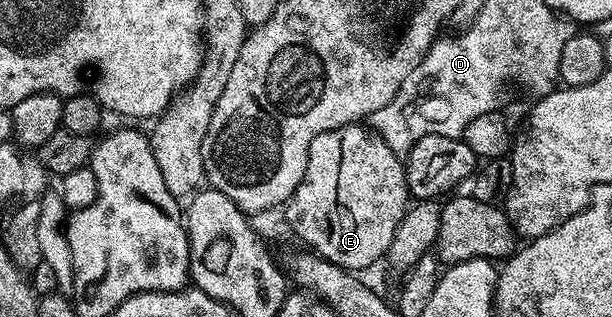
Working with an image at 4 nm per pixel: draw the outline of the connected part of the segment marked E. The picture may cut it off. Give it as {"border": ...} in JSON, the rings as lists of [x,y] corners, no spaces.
{"border":[[[361,122],[349,123],[328,133],[320,133],[320,137],[312,141],[308,149],[307,171],[285,204],[286,223],[289,230],[291,227],[310,246],[307,248],[313,254],[340,265],[346,271],[362,273],[365,267],[385,256],[411,199],[406,187],[406,168],[400,156],[369,126]]]}

